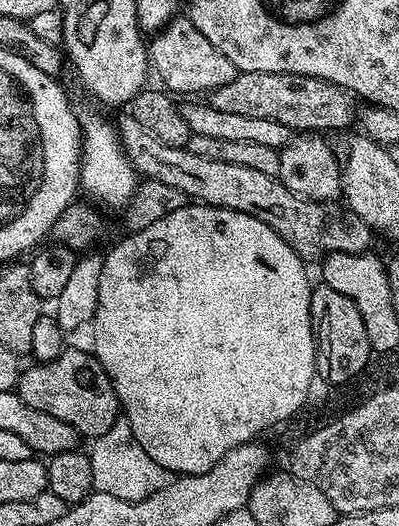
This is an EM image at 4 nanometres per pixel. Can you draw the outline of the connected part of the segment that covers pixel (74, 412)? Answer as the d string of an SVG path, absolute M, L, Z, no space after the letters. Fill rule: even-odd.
M67 347L57 359L31 363L20 372L17 392L29 407L37 407L37 411L69 423L87 439L105 435L121 417L117 391L101 363L88 350L86 353L83 349Z

